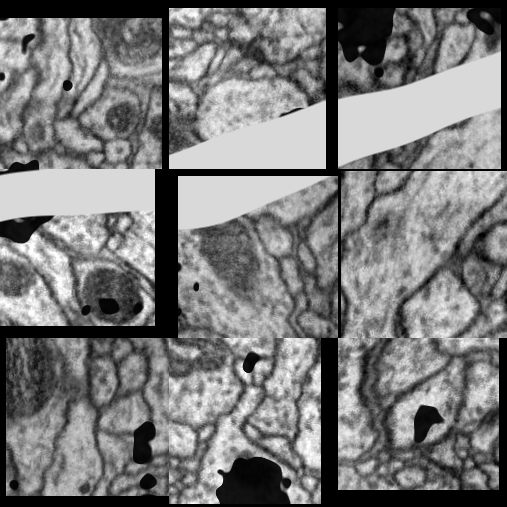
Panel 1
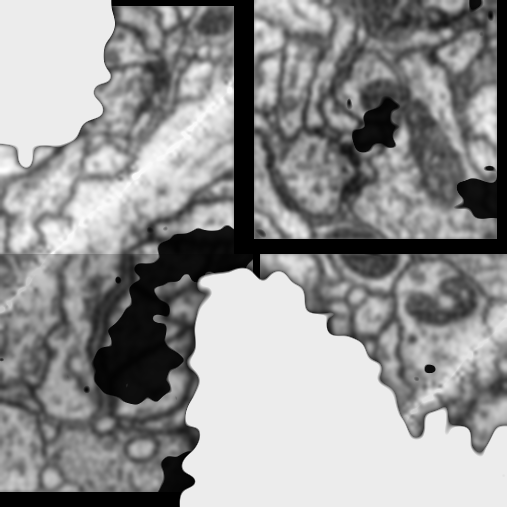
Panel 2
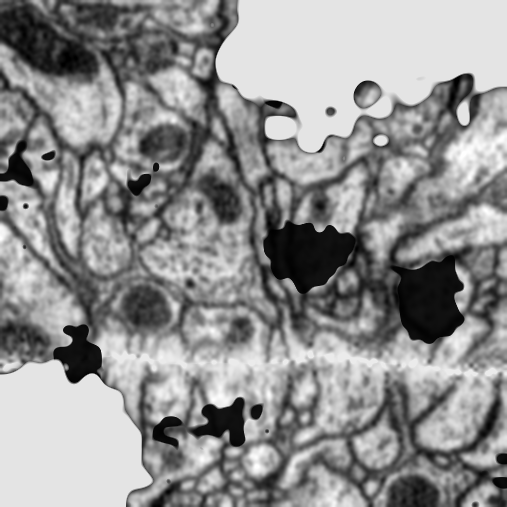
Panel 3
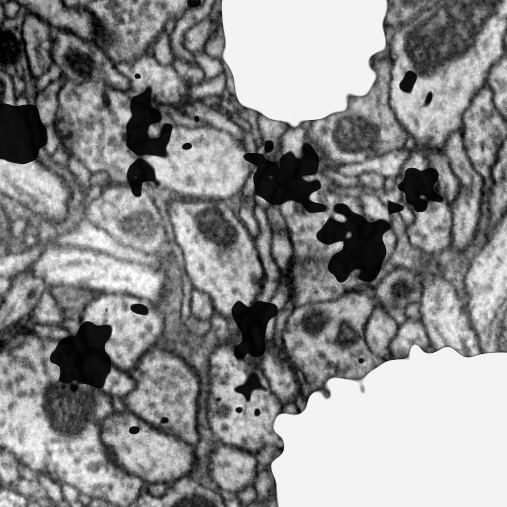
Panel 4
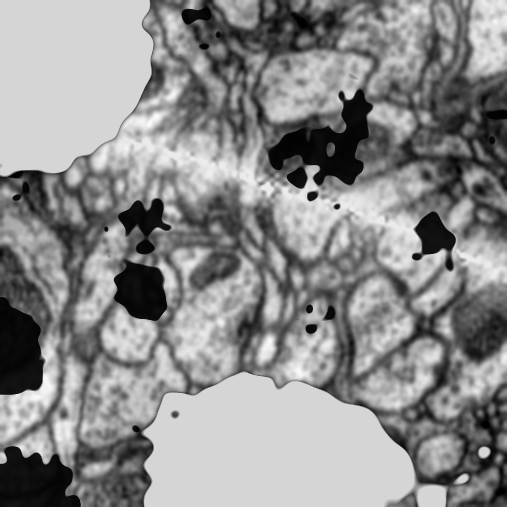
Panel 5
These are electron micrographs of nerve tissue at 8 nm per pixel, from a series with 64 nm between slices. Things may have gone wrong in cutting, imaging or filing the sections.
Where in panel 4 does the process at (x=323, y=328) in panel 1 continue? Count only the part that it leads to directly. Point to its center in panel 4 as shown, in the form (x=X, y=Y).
(x=194, y=326)

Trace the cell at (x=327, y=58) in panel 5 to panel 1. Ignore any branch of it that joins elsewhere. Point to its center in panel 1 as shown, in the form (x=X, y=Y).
(x=257, y=115)

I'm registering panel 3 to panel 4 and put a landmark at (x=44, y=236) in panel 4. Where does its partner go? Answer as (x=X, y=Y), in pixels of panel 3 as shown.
(x=488, y=193)

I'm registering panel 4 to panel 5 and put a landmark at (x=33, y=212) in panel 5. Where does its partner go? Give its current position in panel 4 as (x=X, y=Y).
(x=499, y=235)

